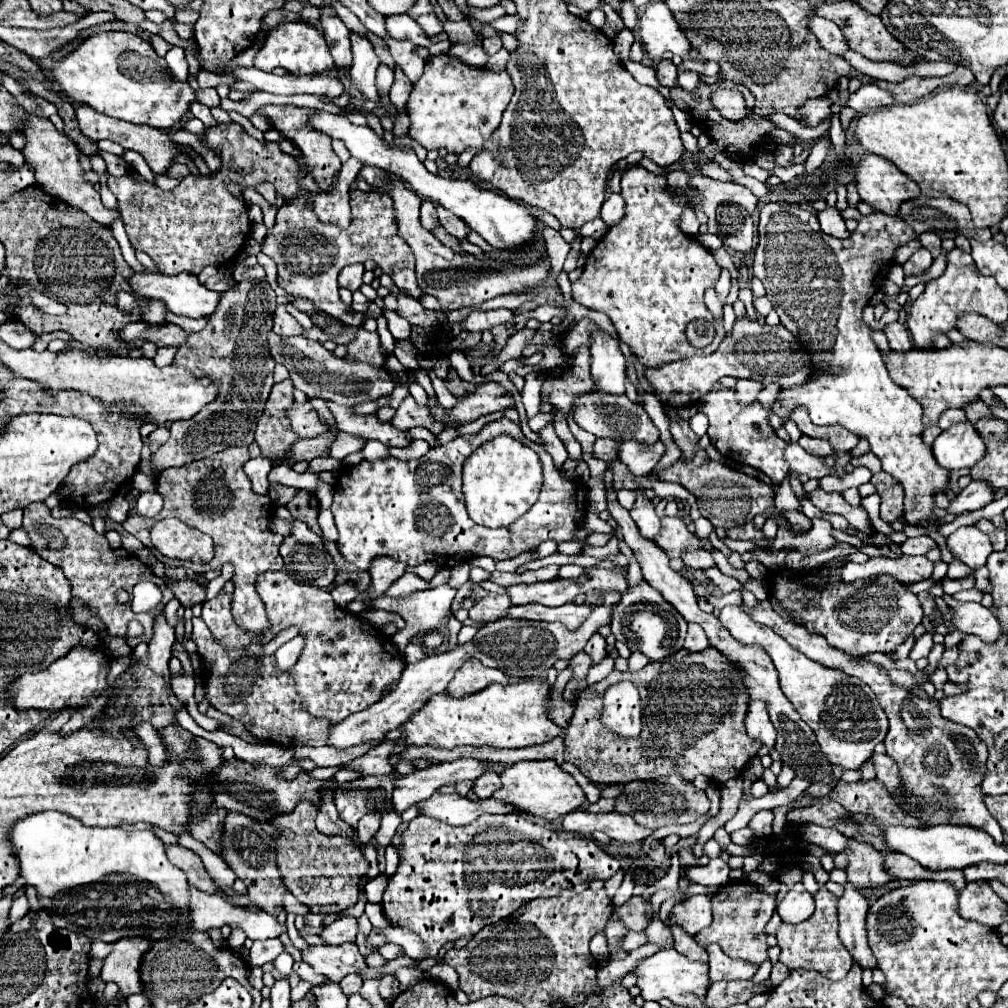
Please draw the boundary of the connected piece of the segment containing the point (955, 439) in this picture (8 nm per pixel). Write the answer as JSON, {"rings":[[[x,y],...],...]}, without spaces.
{"rings":[[[970,421],[956,423],[948,431],[940,433],[932,449],[938,465],[948,471],[972,467],[986,453],[986,445]]]}

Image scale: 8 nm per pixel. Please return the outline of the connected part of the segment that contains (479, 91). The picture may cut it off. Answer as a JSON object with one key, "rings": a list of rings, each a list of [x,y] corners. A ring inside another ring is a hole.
{"rings":[[[450,55],[430,57],[422,79],[414,85],[406,103],[412,119],[410,137],[426,149],[444,147],[458,155],[468,147],[482,151],[484,143],[498,129],[512,93],[514,85],[506,71],[496,73],[482,67],[470,67]]]}

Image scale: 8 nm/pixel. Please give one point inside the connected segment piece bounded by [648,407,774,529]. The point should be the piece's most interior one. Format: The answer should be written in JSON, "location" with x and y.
{"location":[722,492]}

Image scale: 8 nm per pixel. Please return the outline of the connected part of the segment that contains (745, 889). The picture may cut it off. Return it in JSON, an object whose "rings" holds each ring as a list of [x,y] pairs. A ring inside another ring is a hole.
{"rings":[[[728,883],[720,887],[720,891],[712,897],[712,925],[702,929],[694,937],[694,941],[704,949],[710,943],[718,943],[726,955],[760,965],[762,961],[768,959],[764,927],[770,921],[774,909],[776,909],[776,897],[764,895],[758,887],[750,883]]]}

